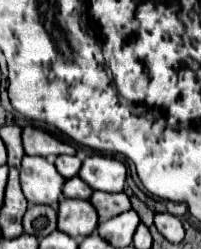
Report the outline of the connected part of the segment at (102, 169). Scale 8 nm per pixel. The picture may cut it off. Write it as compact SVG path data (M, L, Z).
M88 156L78 174L92 190L122 192L126 180L126 166L110 156Z

